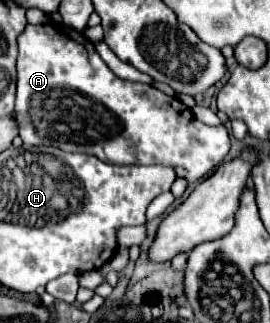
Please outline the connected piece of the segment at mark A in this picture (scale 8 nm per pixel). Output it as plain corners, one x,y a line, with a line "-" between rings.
28,24
26,30
18,36
18,48
20,48
20,54
18,54
18,94
16,94
16,120
20,124
20,138
24,140
24,144
30,144
30,146
56,146
64,152
84,152
84,154
94,154
98,156
100,160
106,162
106,156
104,156
104,142
108,138
114,138
114,136
124,136
126,140
130,140
134,144
134,150
130,150
130,154
134,154
134,164
162,164
162,166
170,166
174,168
176,176
178,178
184,178
188,180
188,184
192,182
198,182
202,180
210,168
214,168
216,164
220,164
224,160
224,156
228,154
230,150
231,142
229,138
229,133
224,126
206,126
206,124
200,124
192,112
178,100
178,98
170,98
166,94
162,94
160,90
156,90
154,86
146,86
146,84
138,84
138,82
128,82
128,80
122,80
118,78
108,66
106,62
98,56
94,44
84,38
82,32
74,30
74,28
68,28
64,24
42,24
42,26
32,26

